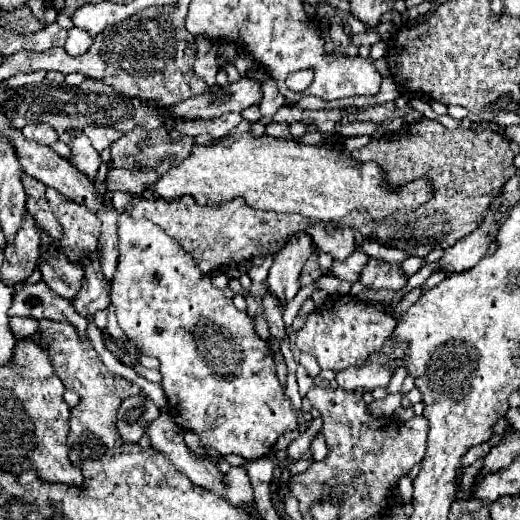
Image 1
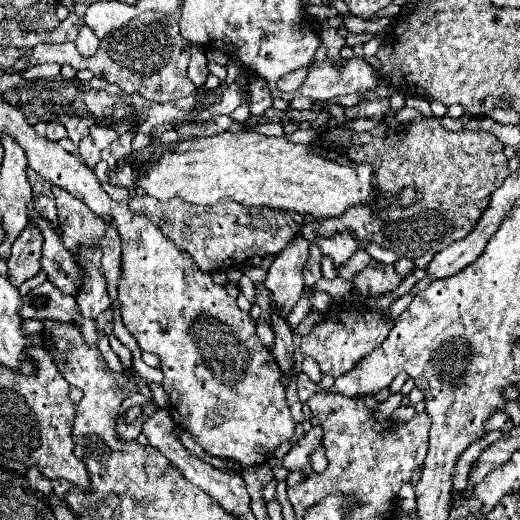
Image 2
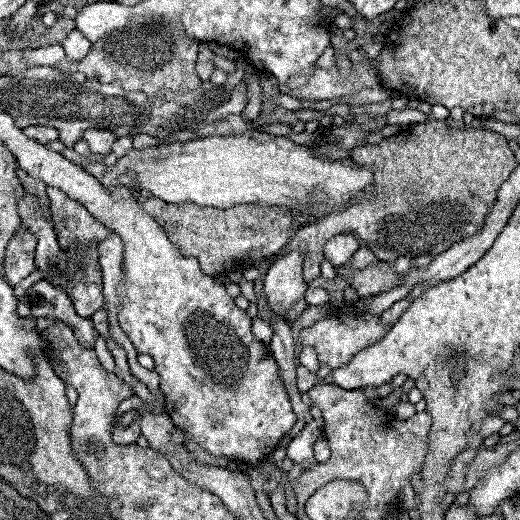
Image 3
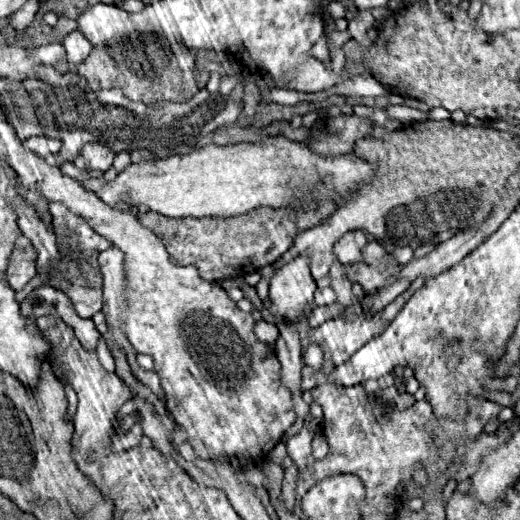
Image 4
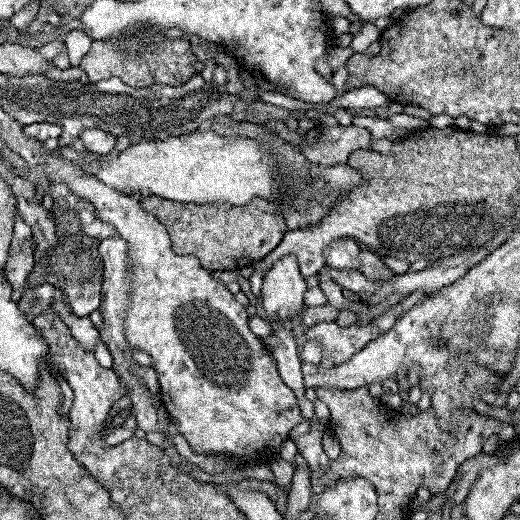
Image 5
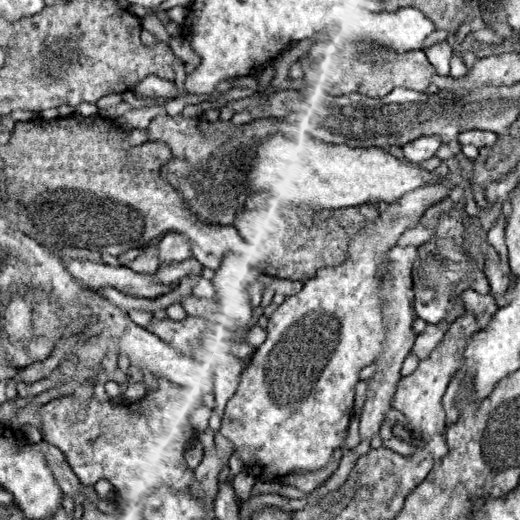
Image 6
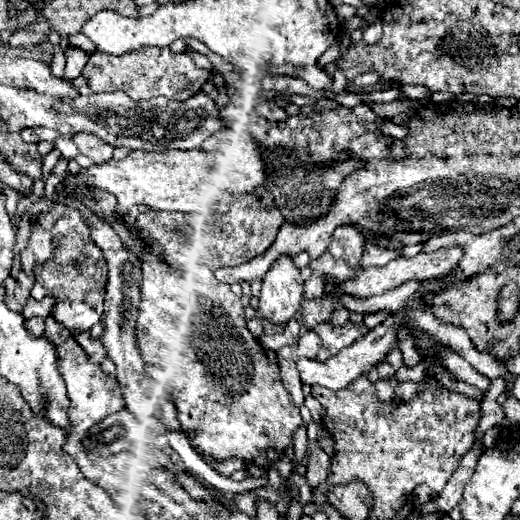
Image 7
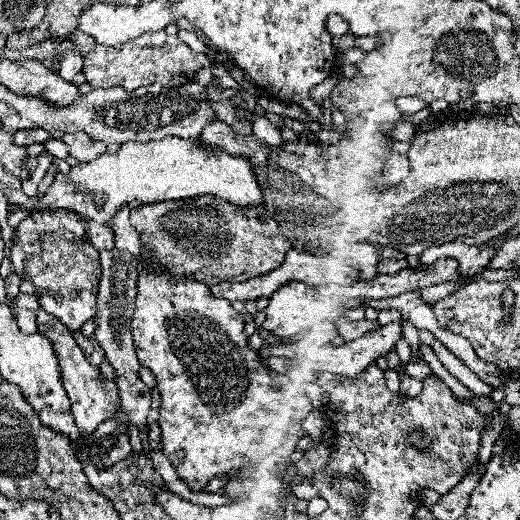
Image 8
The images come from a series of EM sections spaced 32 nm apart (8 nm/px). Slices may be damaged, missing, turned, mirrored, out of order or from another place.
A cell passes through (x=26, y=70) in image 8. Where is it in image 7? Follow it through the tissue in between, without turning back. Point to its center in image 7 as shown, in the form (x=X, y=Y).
(x=17, y=74)

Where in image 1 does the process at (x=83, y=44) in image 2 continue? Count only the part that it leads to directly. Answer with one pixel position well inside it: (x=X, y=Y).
(x=78, y=42)

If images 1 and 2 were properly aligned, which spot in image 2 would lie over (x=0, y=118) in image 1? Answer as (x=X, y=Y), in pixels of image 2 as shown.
(x=11, y=114)

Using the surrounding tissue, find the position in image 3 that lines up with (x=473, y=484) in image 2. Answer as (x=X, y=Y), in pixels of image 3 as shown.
(x=470, y=487)

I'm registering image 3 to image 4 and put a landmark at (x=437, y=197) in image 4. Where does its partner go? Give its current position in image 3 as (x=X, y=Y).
(x=430, y=208)

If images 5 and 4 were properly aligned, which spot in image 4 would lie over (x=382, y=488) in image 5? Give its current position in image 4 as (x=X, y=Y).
(x=372, y=481)

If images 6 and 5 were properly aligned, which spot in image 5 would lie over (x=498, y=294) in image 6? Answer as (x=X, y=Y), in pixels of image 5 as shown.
(x=17, y=289)

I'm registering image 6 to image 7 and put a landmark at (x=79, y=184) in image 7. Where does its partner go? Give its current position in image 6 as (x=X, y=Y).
(x=437, y=187)

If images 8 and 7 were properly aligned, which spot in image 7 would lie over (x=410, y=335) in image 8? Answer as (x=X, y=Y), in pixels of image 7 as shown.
(x=401, y=336)

